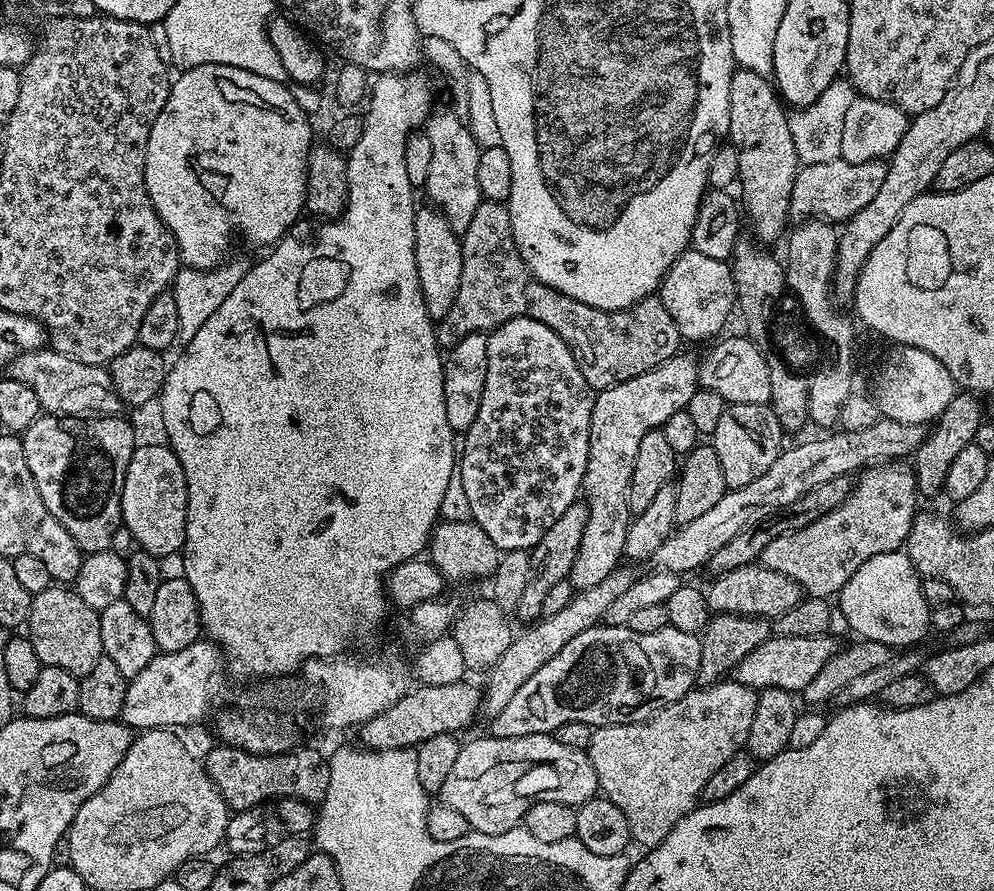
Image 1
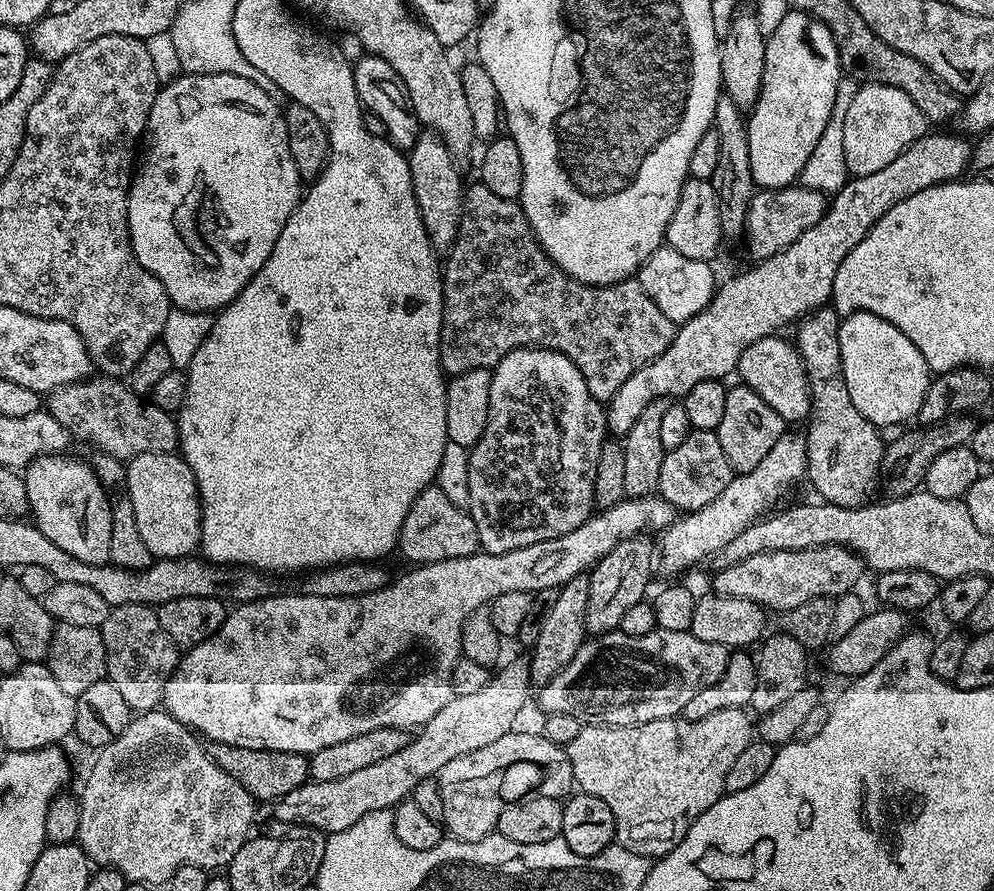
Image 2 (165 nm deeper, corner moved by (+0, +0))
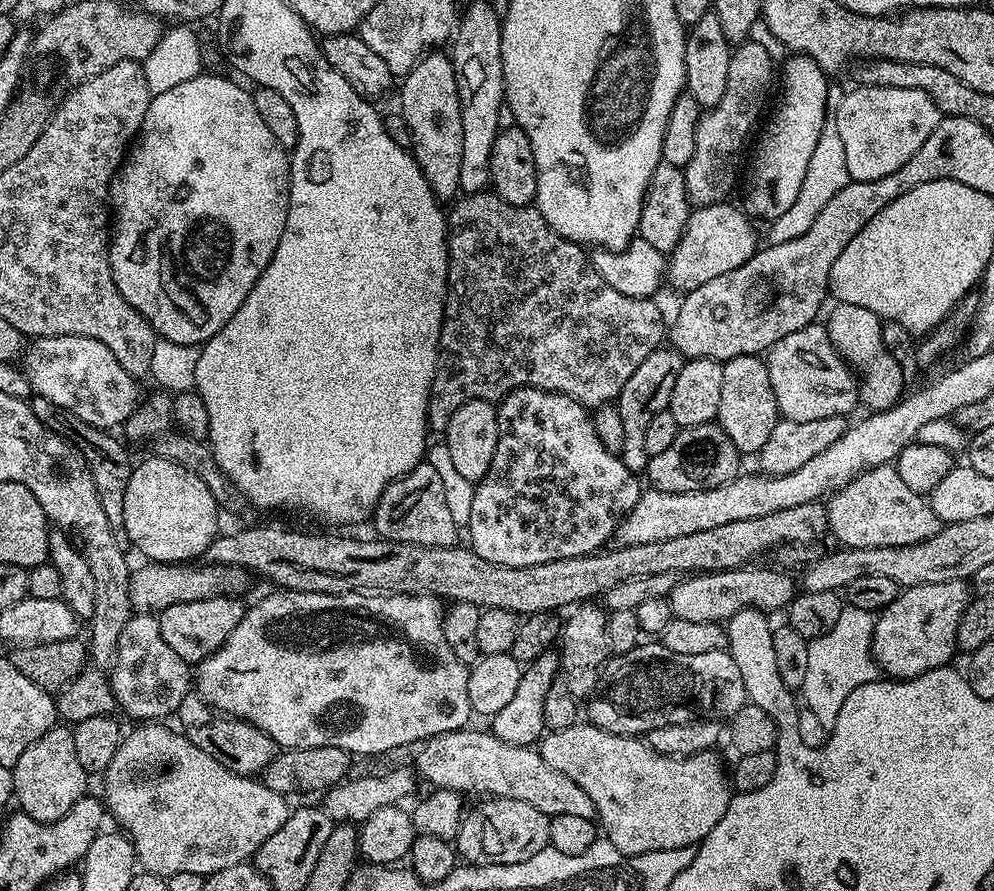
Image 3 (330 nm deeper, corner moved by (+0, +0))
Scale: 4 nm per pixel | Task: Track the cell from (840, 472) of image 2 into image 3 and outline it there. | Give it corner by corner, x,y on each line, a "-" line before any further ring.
879,464
876,468
868,468
858,478
854,478
844,488
838,489
837,492
831,493
827,497
826,507
828,510
828,532
836,535
836,544
846,548
881,548
882,546
910,546
922,542
926,538
930,538
934,534
938,534
938,530
942,527
938,514
934,514
934,510
928,505
925,497
918,495
914,490
910,490
910,486
906,486
906,482
902,482
902,474
898,474
898,470
892,464

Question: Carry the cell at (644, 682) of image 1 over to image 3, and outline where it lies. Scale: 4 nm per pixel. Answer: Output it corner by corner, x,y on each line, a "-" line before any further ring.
641,642
634,650
629,652
621,652
613,655
600,671
600,683
596,686
596,691
592,693
587,701
588,707
587,719
598,725
602,730
613,732
615,736
635,736
646,734
655,728
665,728
671,724
685,724
694,719
702,720
719,720
727,721
743,704
746,703
746,693
744,683
742,682
742,674
738,674
738,666
734,662
731,652
727,650
717,650
710,654
674,654
674,650
666,650
666,646
659,642

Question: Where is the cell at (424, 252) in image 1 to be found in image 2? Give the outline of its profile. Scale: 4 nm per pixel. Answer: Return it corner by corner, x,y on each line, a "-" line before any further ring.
421,134
407,157
410,182
414,186
414,198
418,202
422,226
426,226
426,234
437,253
447,253
458,238
466,187
465,181
460,181
460,172
456,169
457,157
435,134

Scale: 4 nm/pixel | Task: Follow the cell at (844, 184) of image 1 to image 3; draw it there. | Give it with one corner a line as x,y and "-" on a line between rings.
732,202
706,204
696,206
688,213
686,230
678,242
676,249
666,260
666,280
677,288
680,294
702,286
702,282
710,282
710,278
718,278
718,274
730,274
730,270
738,270
742,262
746,262
758,251
756,232
753,221
743,207
732,205

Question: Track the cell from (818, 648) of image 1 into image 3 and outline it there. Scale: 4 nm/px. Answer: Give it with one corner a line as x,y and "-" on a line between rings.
963,580
954,582
930,582
922,586
906,588
876,616
876,626
872,635
872,656
876,667
885,677
893,680
909,680
915,676
926,674
935,668
951,665
952,655
957,655
956,639
958,626
962,622
962,614
970,603
970,588

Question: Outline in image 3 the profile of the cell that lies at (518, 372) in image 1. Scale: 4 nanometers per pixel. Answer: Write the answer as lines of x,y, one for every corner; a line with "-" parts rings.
516,388
508,393
503,400
499,401
496,413
498,414
498,446
494,450
494,462
490,462
490,470
480,479
479,484
476,485
476,489
474,490
474,503
470,509
470,522
466,525
466,532
468,532
469,538
472,539
472,541
470,541
472,551
477,552
482,558
486,558
486,562
494,562
502,566
514,566
515,568
521,568
522,566
538,566
546,562
565,560
566,558
574,558
575,556
588,556
591,552
601,551
601,549
615,537
616,528
626,518
626,514
630,514
634,510
634,502
638,502
642,491
642,485
640,485
641,477
637,475
637,473
631,472
631,470
620,461
617,453
606,450
606,446
602,446
602,441
598,439
598,434
594,434
594,422
592,421
589,409
585,408
583,404
580,404
574,398
563,396
560,392
547,392
541,388

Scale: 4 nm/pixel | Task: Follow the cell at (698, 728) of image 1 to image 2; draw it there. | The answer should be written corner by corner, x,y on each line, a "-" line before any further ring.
731,708
717,710
697,720
671,716
645,724
631,724
628,728
609,728
607,724
581,727
578,738
566,746
575,787
586,794
594,794
594,798
602,798
602,802
610,806
616,823
615,843
630,850
630,854
659,858
674,850
674,846
686,838
686,830
694,826
696,819
724,795
730,766
754,739
751,718
745,709

